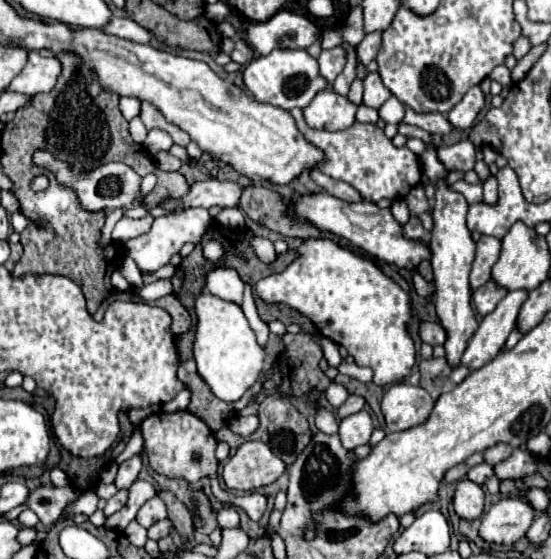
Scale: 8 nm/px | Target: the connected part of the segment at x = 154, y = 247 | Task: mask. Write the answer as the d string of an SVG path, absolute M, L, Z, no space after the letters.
M194 207L194 209L184 209L184 211L176 211L176 213L168 213L168 215L160 215L152 221L152 227L148 233L142 233L134 239L128 239L126 241L126 253L140 265L144 263L150 263L150 269L142 269L140 271L148 271L148 273L154 273L158 271L160 267L168 265L172 255L176 255L180 251L180 247L184 243L198 244L204 233L208 231L208 227L212 225L212 217L208 215L206 209L202 207Z

